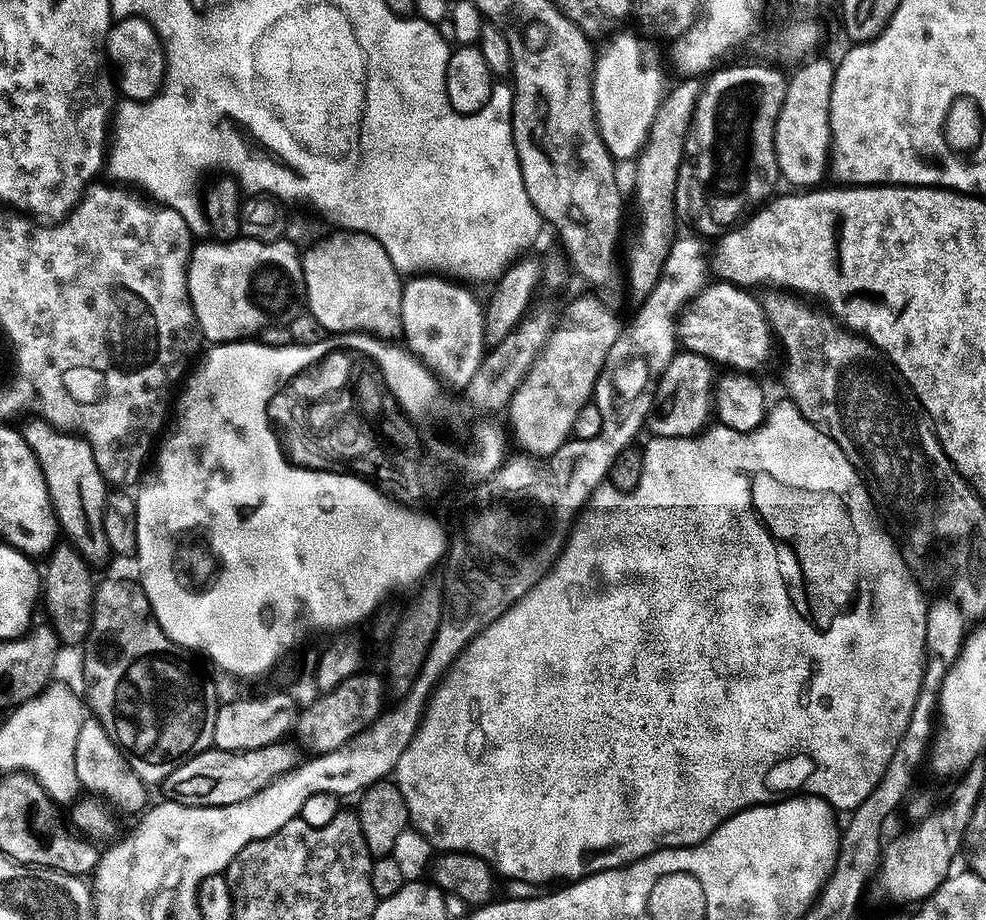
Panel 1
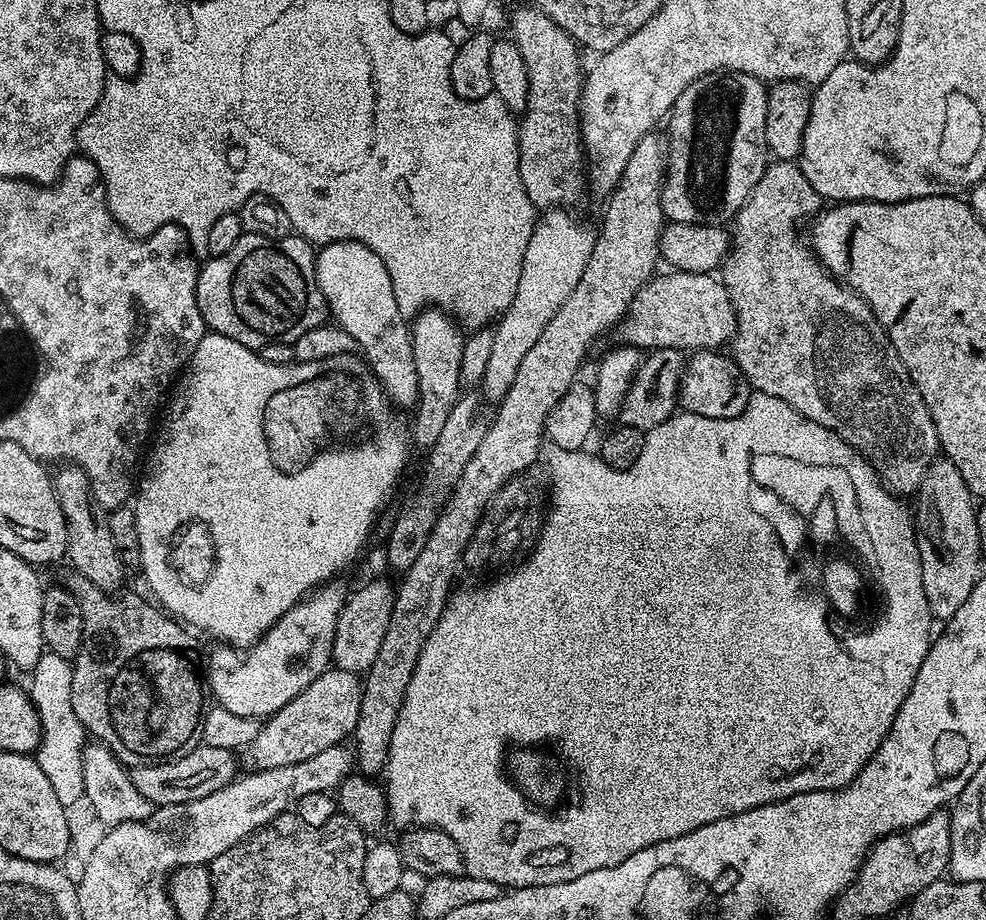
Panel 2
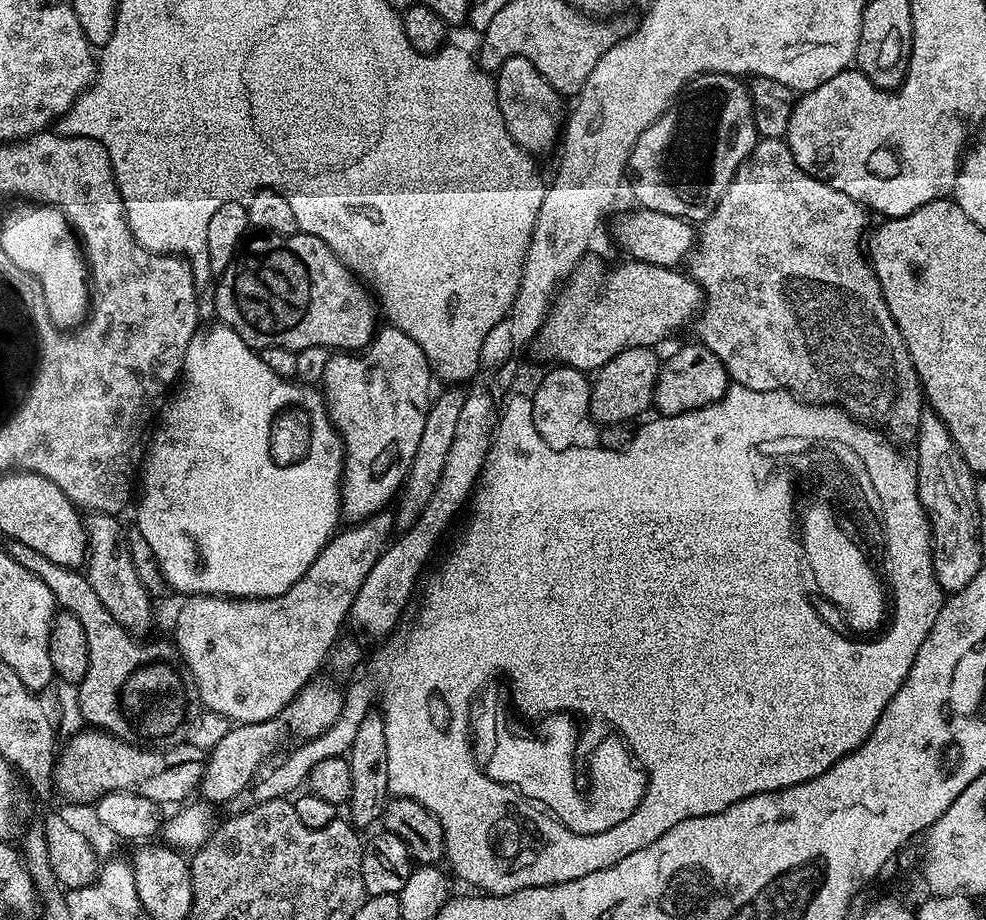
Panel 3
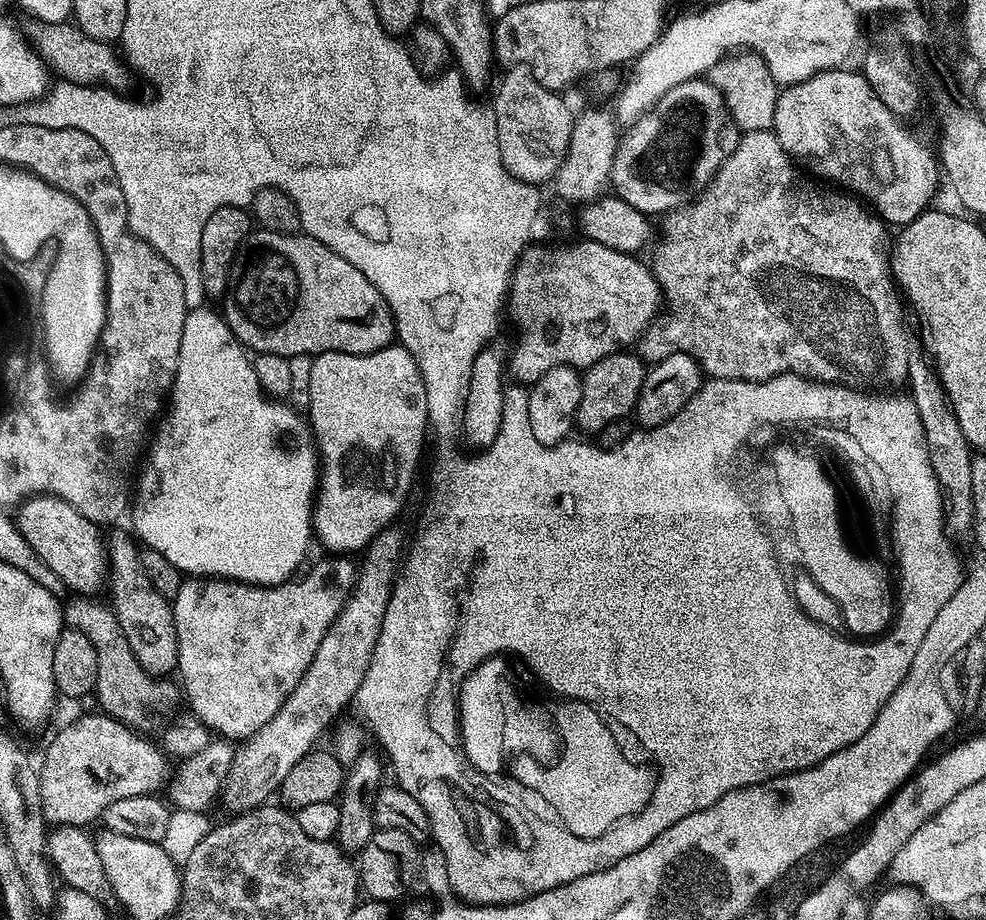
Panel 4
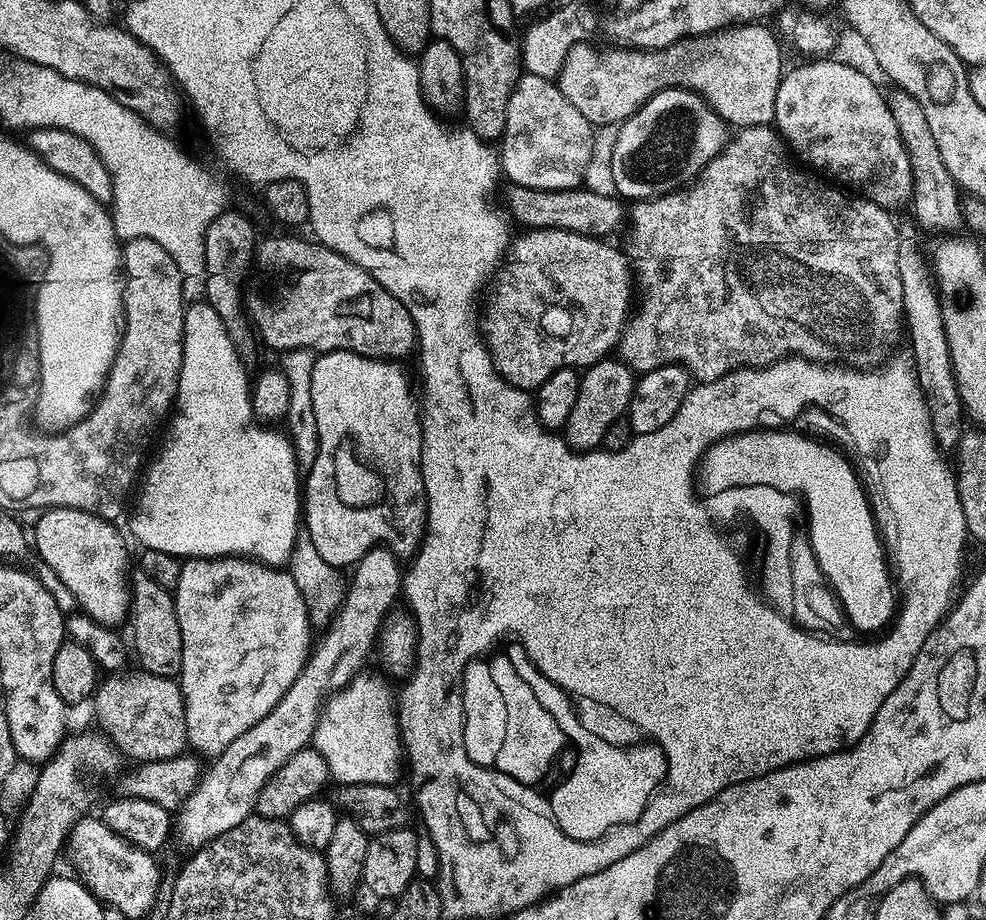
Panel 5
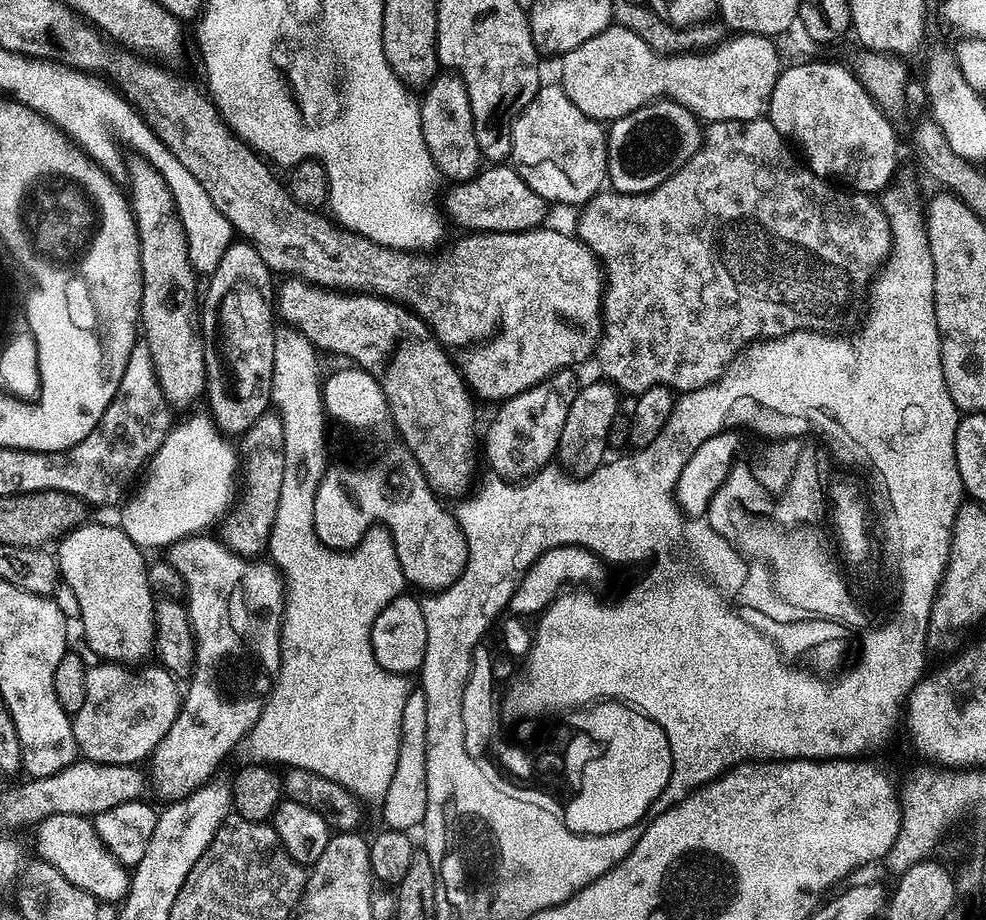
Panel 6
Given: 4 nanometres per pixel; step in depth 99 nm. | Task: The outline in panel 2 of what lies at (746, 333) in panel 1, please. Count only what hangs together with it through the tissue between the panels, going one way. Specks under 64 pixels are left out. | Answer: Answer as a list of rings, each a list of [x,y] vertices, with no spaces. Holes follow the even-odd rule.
[[[672,270],[667,274],[653,275],[634,294],[630,314],[622,320],[623,343],[639,350],[716,350],[727,345],[736,331],[736,311],[723,283],[717,277],[715,280],[715,275],[703,272]]]

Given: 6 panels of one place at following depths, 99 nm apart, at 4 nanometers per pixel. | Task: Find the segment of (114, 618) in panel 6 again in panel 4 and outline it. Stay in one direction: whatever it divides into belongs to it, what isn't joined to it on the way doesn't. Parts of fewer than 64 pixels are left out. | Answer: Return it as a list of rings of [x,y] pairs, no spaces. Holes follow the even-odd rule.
[[[41,494],[31,497],[19,505],[14,519],[22,538],[34,546],[45,569],[49,568],[72,594],[88,598],[100,587],[105,587],[108,575],[108,550],[105,537],[100,537],[101,529],[93,520],[88,520],[72,504],[56,496]]]

